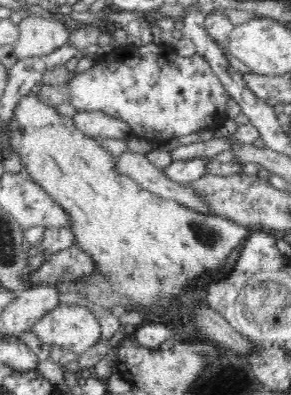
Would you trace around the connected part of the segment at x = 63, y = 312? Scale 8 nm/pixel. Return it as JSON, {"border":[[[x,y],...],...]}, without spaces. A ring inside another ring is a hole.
{"border":[[[59,304],[40,317],[31,329],[45,345],[85,353],[101,340],[101,325],[87,307]]]}

